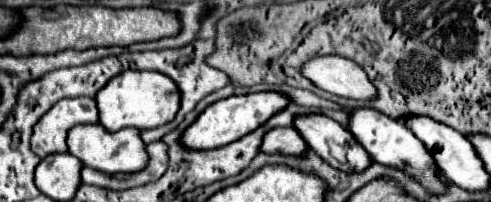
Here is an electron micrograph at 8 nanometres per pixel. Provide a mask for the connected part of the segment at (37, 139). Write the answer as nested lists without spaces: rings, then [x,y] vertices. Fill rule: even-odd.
[[[90,97],[78,99],[60,99],[54,103],[34,125],[34,133],[30,137],[32,151],[44,159],[50,153],[66,151],[66,133],[78,123],[96,123],[98,109],[96,101]]]

